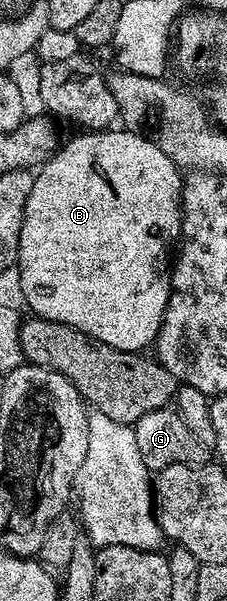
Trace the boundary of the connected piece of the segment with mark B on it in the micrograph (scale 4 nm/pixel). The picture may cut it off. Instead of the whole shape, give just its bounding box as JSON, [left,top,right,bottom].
[19,127,183,353]

